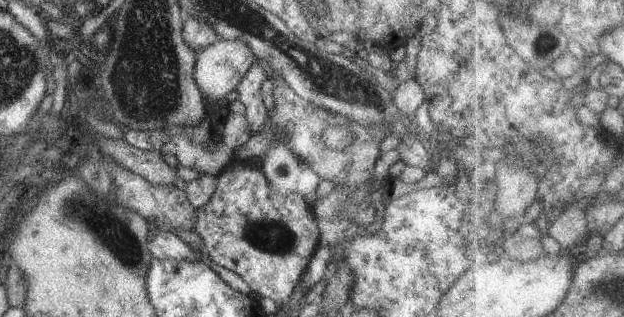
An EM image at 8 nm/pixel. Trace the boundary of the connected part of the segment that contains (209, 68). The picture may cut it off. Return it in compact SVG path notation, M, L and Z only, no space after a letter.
M220 38L197 54L194 81L208 101L224 100L228 93L237 89L240 80L255 61L255 55L245 43Z

